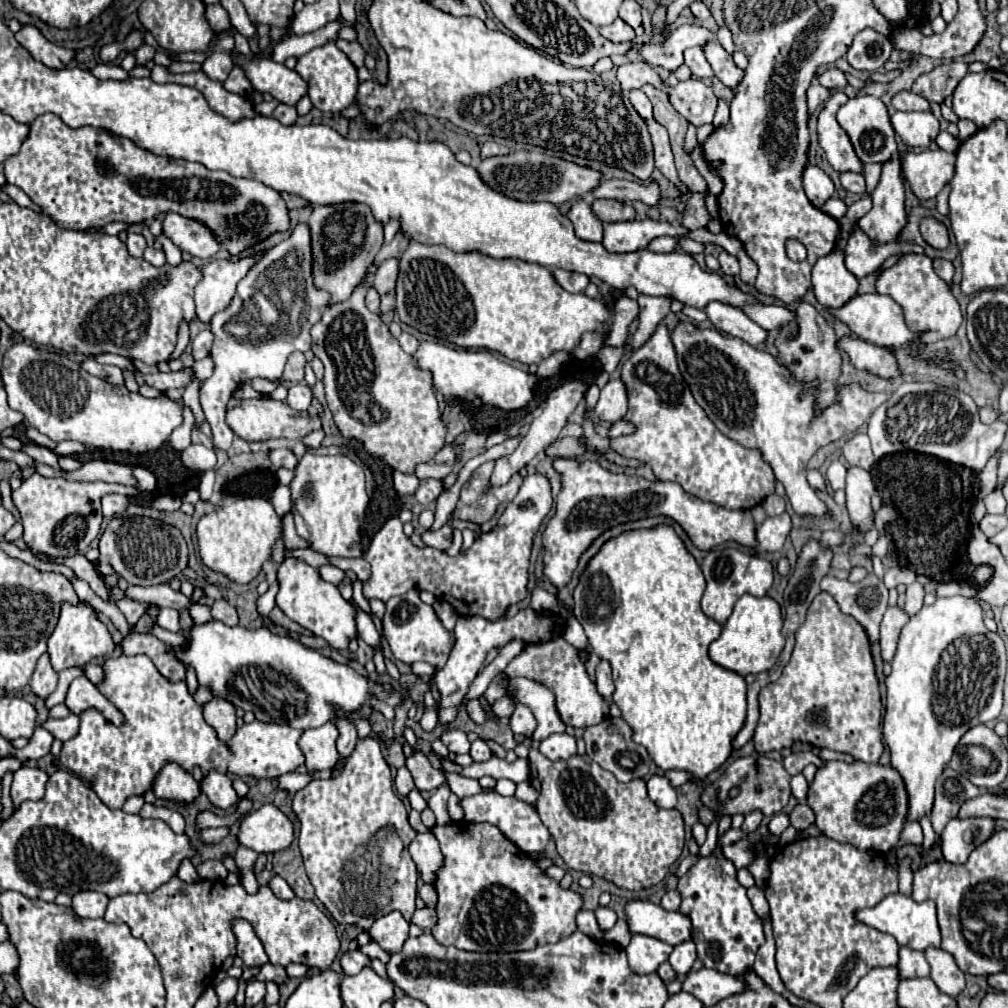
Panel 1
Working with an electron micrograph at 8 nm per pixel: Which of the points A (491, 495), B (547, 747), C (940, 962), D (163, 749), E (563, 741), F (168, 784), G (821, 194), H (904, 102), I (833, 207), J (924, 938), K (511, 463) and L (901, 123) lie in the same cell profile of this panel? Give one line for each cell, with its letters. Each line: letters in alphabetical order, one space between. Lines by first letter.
A
B E
C
D
F
G
H
I
J
K
L

